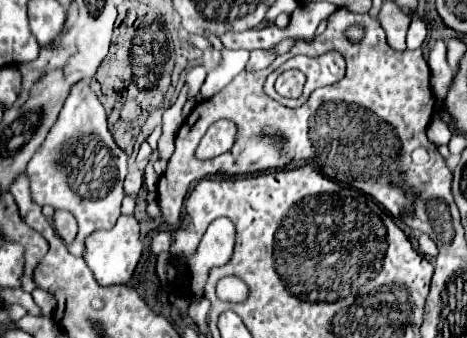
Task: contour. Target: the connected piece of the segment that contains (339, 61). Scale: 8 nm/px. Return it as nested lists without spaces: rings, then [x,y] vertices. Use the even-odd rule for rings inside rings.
[[[327,51],[327,53],[319,55],[319,57],[297,55],[297,57],[289,59],[287,63],[283,63],[279,69],[275,69],[275,71],[267,77],[264,84],[264,91],[269,97],[280,104],[286,107],[296,108],[303,105],[315,89],[325,87],[325,85],[333,85],[333,83],[341,81],[343,77],[345,77],[345,59],[343,59],[341,53],[337,53],[337,51]],[[291,67],[303,71],[305,77],[307,77],[303,95],[295,100],[281,97],[275,89],[273,89],[273,83],[275,83],[275,79],[277,79],[277,75],[283,73],[285,69],[291,69]]]

